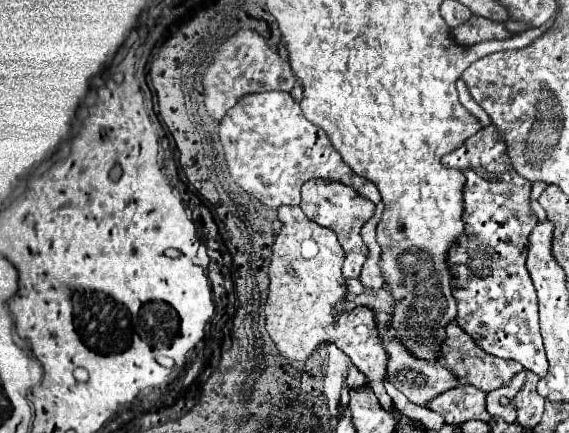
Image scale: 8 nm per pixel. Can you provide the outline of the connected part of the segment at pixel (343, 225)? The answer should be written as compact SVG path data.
M307 180L301 188L301 210L305 216L319 226L325 226L333 230L339 238L339 244L345 252L345 262L343 262L343 276L345 278L359 278L361 268L369 256L367 246L361 240L361 228L363 224L373 216L375 204L371 200L365 200L365 196L357 194L353 188L335 182L335 180Z

